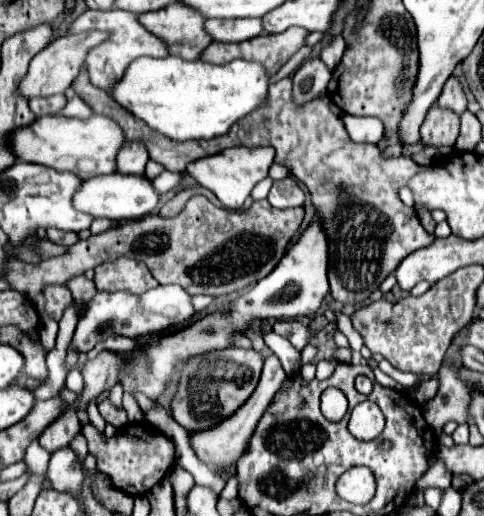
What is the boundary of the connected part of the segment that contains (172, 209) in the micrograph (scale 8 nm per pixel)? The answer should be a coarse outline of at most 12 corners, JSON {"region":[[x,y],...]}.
{"region":[[202,186],[184,188],[160,208],[162,216],[176,216],[192,194],[210,196]]}

